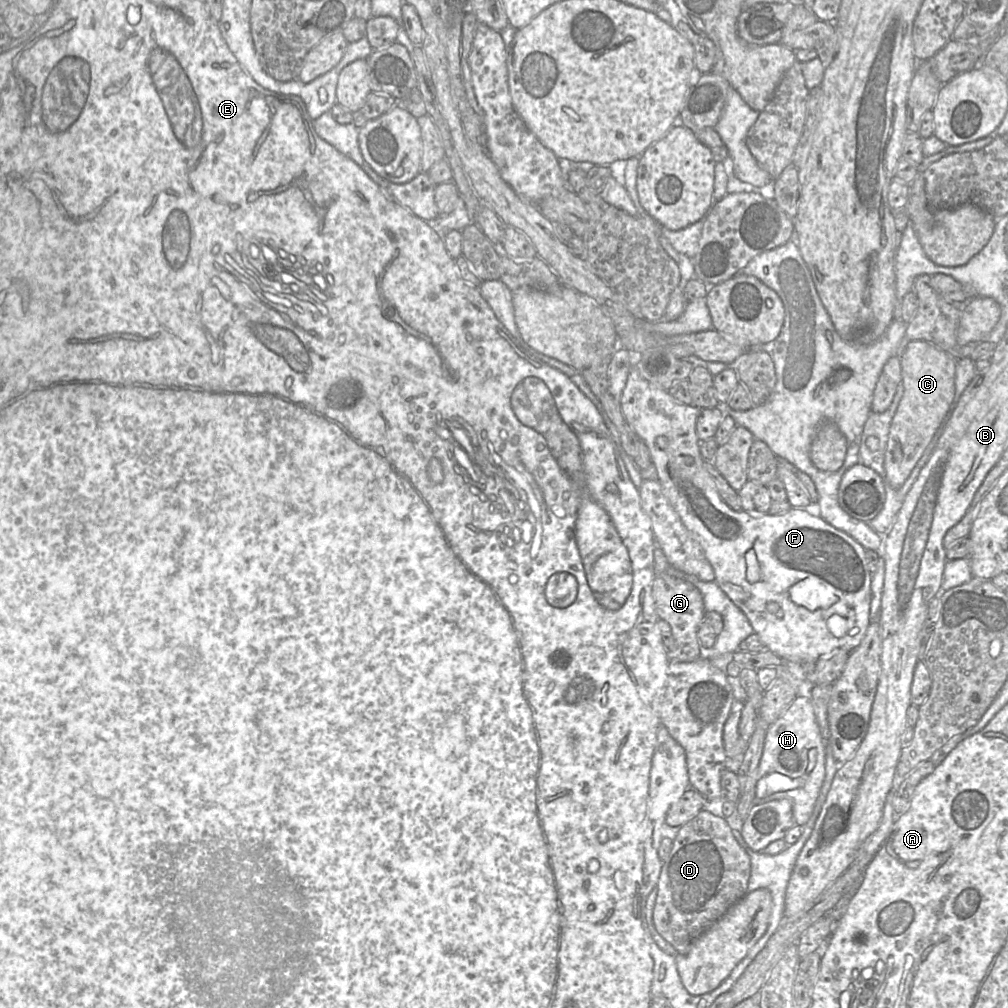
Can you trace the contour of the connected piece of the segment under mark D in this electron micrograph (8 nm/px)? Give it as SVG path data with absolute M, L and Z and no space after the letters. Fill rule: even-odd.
M701 810L695 818L680 828L673 849L664 860L653 915L657 932L679 955L687 954L702 935L747 895L750 872L750 856L739 845L728 823L707 810Z

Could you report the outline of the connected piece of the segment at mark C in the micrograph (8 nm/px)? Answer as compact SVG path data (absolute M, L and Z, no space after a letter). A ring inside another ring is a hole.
M904 338L900 342L897 355L900 356L904 393L890 425L884 458L884 479L892 488L900 488L909 478L914 467L924 455L928 444L931 442L939 426L948 422L956 407L956 405L953 405L953 399L955 396L957 358L954 358L950 353L933 343L924 340L910 341L907 338Z

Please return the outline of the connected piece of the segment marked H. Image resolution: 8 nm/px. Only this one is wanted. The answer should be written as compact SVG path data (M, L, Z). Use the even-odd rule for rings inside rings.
M808 693L799 694L785 712L768 726L760 764L752 777L753 806L772 800L787 798L792 802L796 825L803 826L810 819L825 777L826 743L817 724ZM780 773L790 778L786 789L769 794L766 777Z

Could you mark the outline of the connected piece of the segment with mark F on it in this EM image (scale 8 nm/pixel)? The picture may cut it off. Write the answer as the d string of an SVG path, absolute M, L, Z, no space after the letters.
M633 365L619 402L621 411L627 423L649 449L652 464L658 472L658 480L660 481L665 496L668 498L675 511L679 514L684 525L701 545L708 561L712 565L715 572L716 584L745 614L754 630L754 633L760 637L767 649L780 657L783 661L800 663L816 663L822 656L830 655L835 651L851 652L856 649L864 639L866 631L870 625L872 574L868 566L866 549L846 532L833 527L820 516L812 516L803 509L792 508L788 513L781 516L769 514L756 515L751 514L750 512L733 510L720 497L705 471L705 461L700 453L700 440L696 433L697 418L703 409L676 400L667 390L657 387L645 380Z

